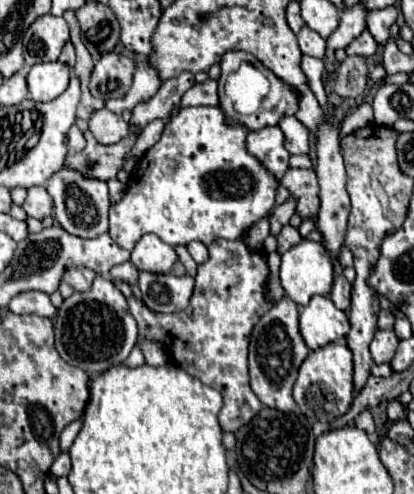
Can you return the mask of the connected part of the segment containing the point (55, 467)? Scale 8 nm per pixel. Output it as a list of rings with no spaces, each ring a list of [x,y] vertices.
[[[62,452],[62,454],[54,460],[54,464],[52,464],[52,468],[50,468],[50,474],[56,476],[56,478],[60,478],[60,476],[68,476],[70,468],[72,468],[72,464],[70,464],[70,456],[68,456],[66,452]]]

